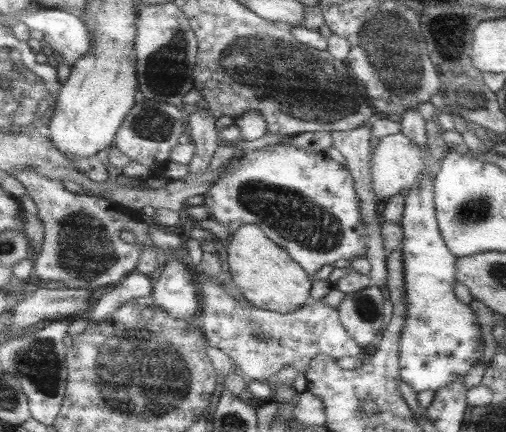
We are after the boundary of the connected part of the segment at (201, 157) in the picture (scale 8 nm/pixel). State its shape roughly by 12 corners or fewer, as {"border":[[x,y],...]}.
{"border":[[198,108],[187,117],[194,152],[189,173],[205,172],[217,149],[215,119]]}

